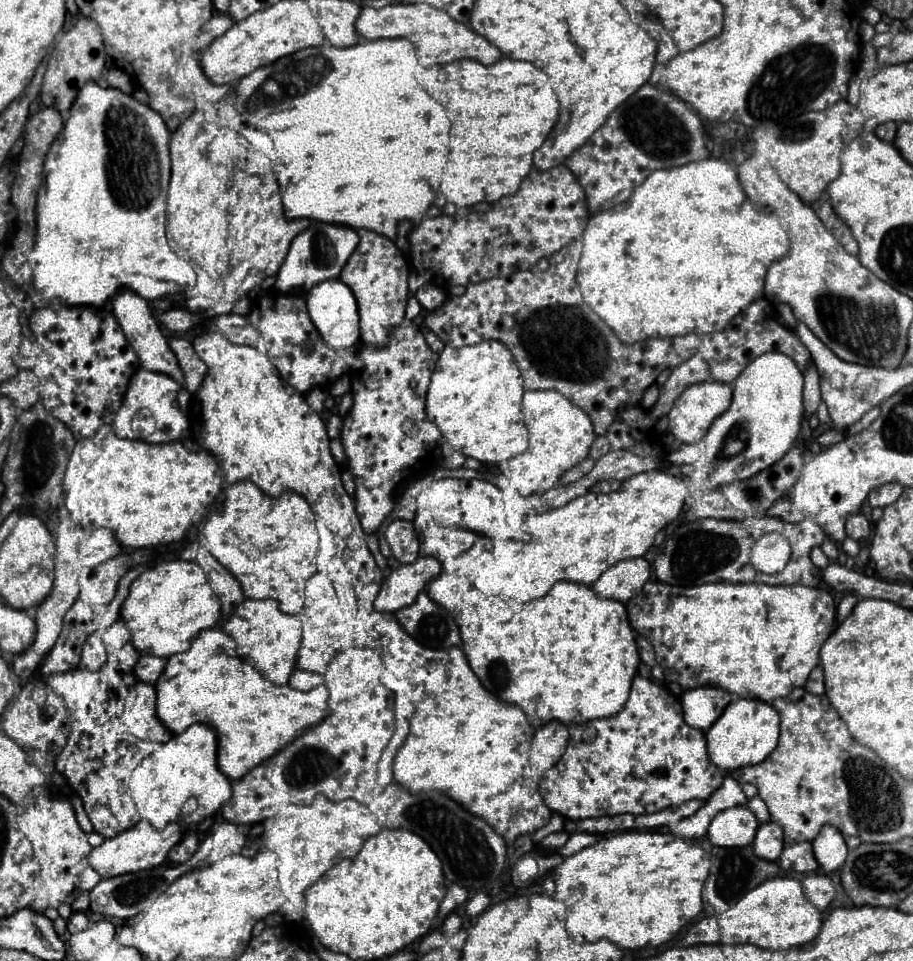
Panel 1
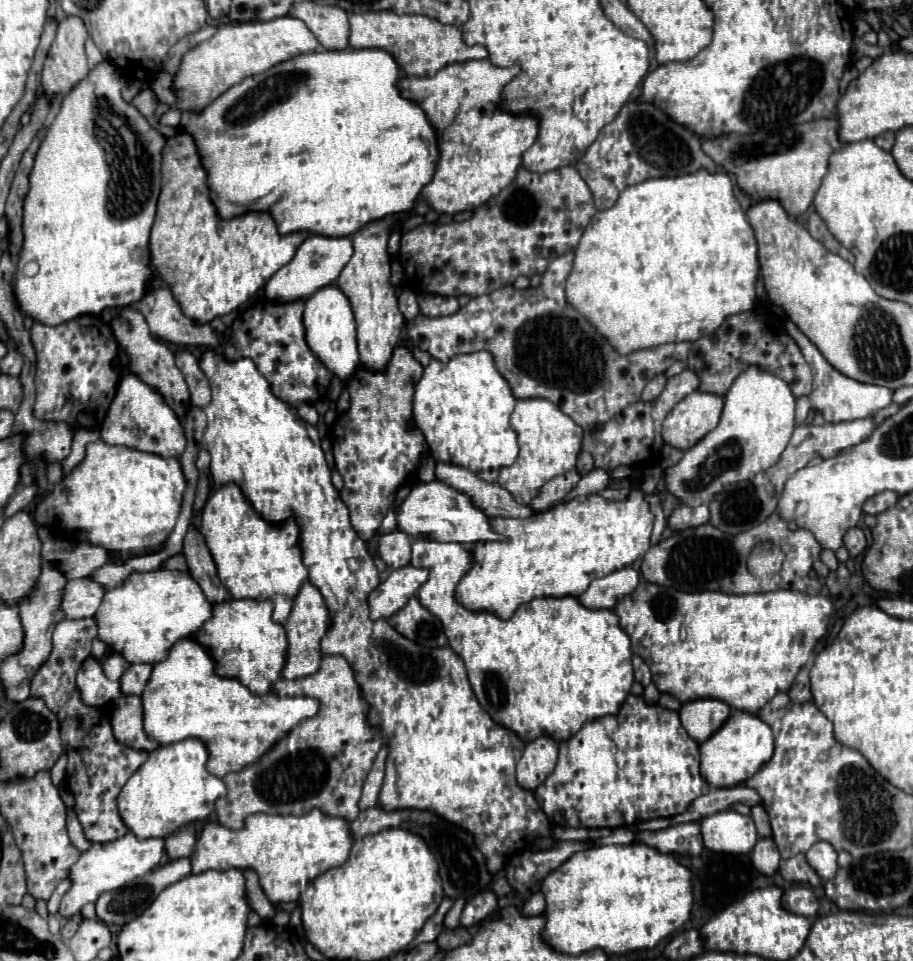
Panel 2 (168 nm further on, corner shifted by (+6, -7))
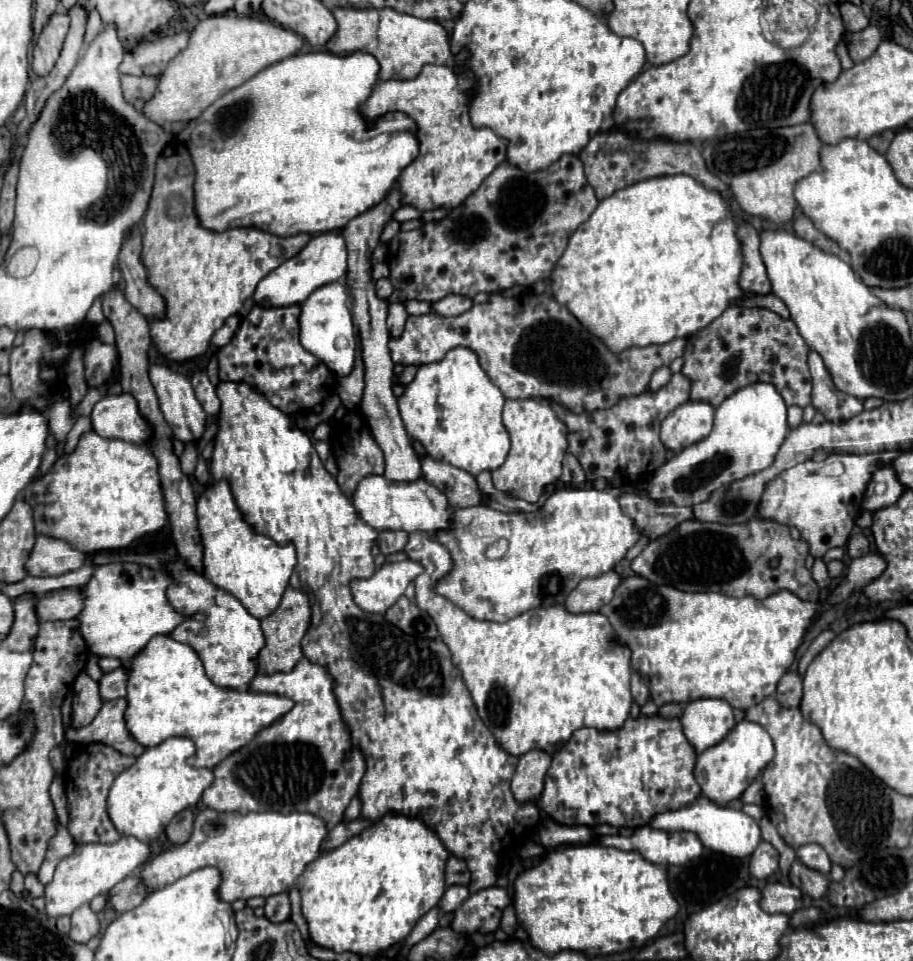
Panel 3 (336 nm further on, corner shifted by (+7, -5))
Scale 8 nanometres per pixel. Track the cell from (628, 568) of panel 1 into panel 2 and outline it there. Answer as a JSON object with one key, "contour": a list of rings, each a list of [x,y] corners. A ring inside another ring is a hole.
{"contour":[[[622,568],[608,576],[592,580],[590,586],[578,596],[578,602],[590,610],[602,608],[610,610],[620,598],[628,596],[636,586],[638,586],[638,572],[632,568]]]}

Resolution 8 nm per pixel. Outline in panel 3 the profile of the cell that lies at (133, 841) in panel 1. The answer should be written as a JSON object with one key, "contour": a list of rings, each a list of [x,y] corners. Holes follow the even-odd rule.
{"contour":[[[121,836],[113,844],[77,844],[75,852],[57,864],[53,882],[45,886],[47,914],[53,918],[71,916],[79,906],[89,904],[99,894],[107,894],[115,884],[141,868],[149,856],[149,844],[137,840],[135,836]]]}

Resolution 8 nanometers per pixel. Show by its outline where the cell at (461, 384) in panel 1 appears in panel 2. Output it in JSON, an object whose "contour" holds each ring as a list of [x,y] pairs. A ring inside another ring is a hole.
{"contour":[[[480,350],[456,354],[448,362],[430,360],[414,386],[412,414],[436,460],[452,462],[478,474],[516,462],[518,442],[516,432],[510,426],[514,404],[516,398],[512,396],[508,382],[496,370],[492,354]]]}

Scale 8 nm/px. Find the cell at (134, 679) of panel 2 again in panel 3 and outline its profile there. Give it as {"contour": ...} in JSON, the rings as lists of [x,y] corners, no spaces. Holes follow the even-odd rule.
{"contour":[[[123,666],[109,674],[103,674],[103,678],[99,680],[99,690],[103,700],[115,700],[127,696],[127,678],[129,678],[129,670]]]}

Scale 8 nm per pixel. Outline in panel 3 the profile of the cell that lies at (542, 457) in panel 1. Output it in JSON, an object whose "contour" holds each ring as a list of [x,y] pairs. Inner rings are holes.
{"contour":[[[507,400],[503,408],[503,424],[511,436],[511,452],[505,464],[493,470],[493,484],[497,490],[521,498],[527,502],[537,502],[543,494],[543,486],[557,482],[563,470],[563,458],[567,452],[567,426],[561,422],[547,400]]]}

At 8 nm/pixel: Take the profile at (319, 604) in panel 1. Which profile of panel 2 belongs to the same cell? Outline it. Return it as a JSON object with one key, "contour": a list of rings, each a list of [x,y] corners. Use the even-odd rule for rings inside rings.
{"contour":[[[308,582],[302,584],[300,592],[294,598],[292,604],[292,612],[288,616],[288,620],[284,622],[284,630],[286,630],[286,638],[288,638],[288,650],[286,650],[286,664],[282,670],[282,678],[304,678],[310,676],[318,670],[320,660],[322,660],[322,652],[320,652],[320,638],[326,634],[330,626],[330,616],[328,616],[328,608],[324,604],[322,594]]]}

